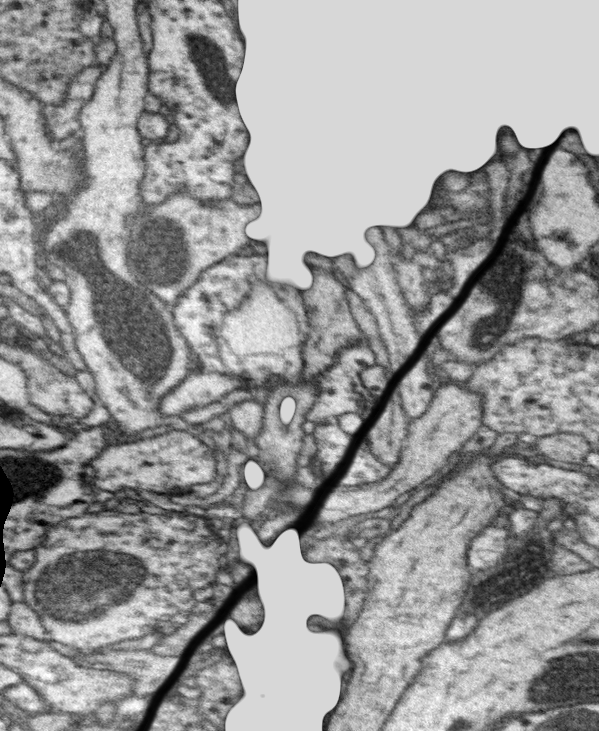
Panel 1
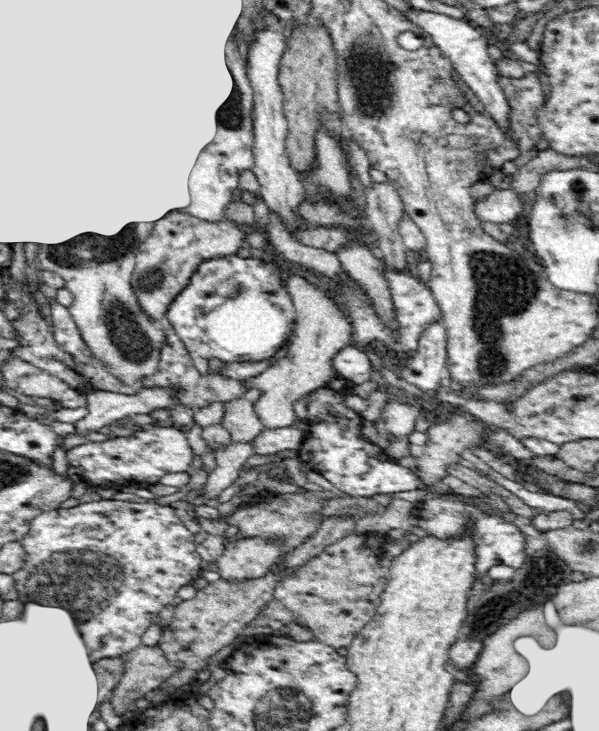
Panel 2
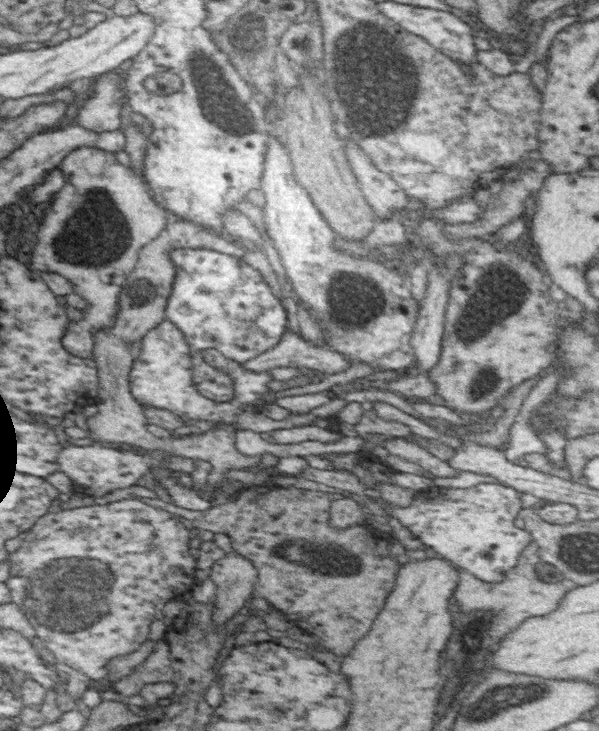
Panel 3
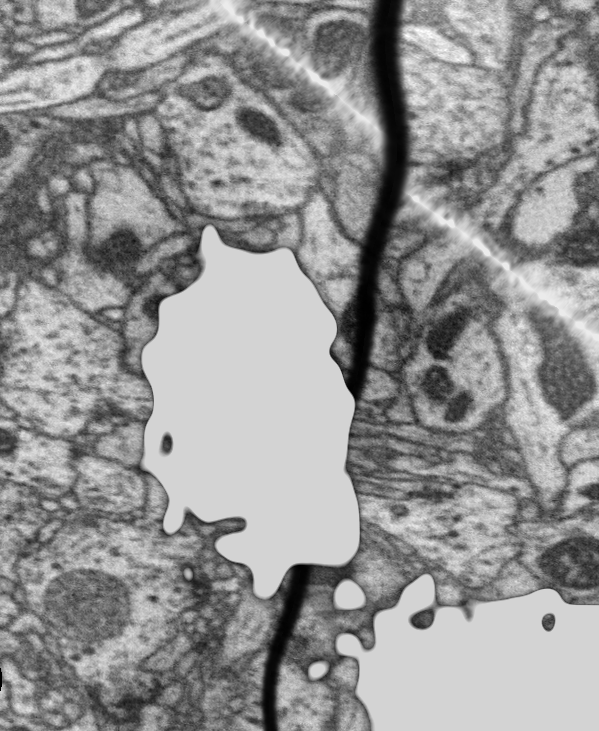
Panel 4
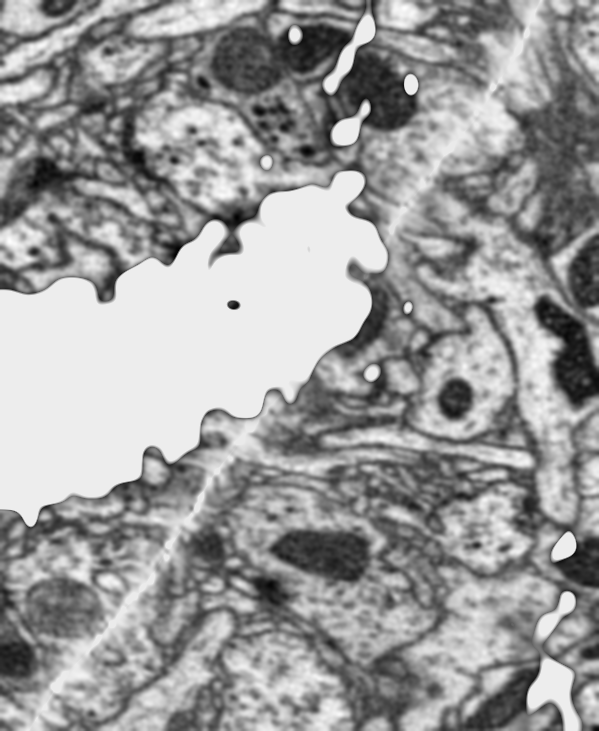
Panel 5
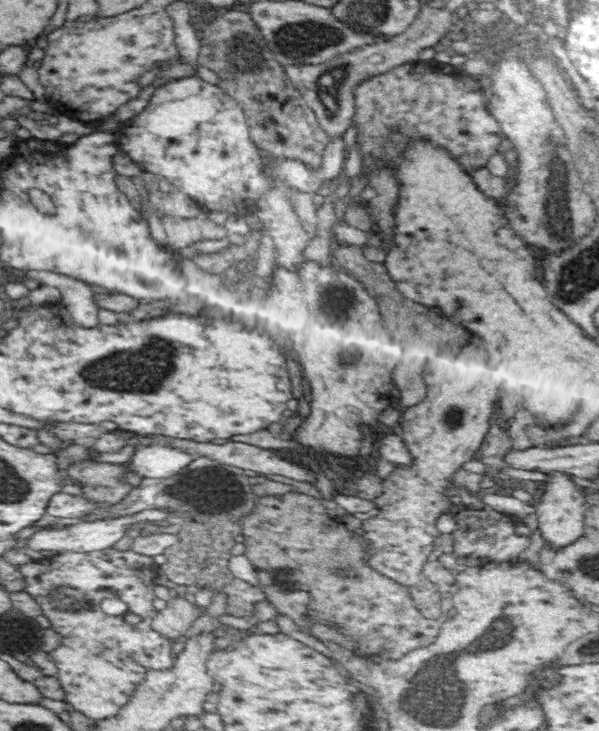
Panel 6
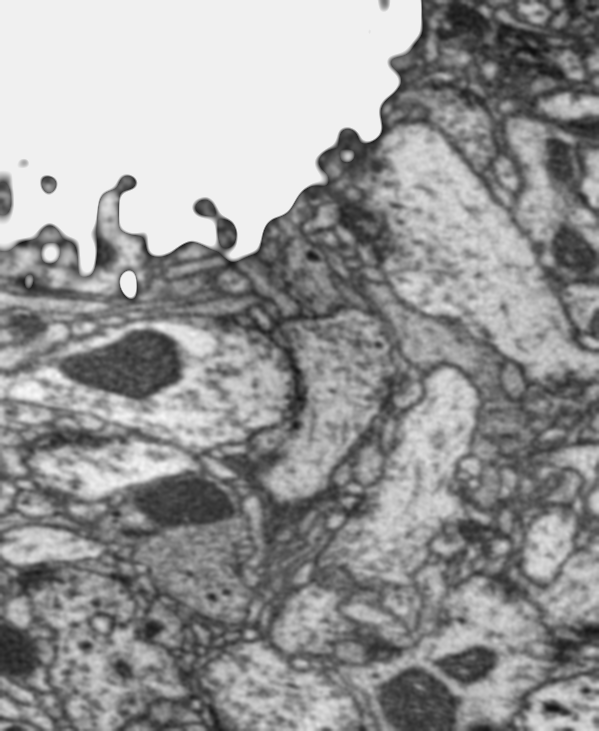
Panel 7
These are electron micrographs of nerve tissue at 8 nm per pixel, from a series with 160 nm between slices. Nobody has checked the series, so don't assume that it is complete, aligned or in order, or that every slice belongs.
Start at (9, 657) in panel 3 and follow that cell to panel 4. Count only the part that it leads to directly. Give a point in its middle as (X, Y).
(0, 643)

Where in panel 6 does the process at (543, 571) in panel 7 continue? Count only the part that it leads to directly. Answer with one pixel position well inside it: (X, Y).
(561, 515)

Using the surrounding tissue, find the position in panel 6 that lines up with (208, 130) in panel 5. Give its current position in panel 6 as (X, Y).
(208, 118)

